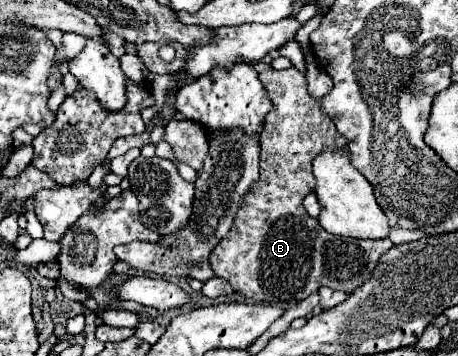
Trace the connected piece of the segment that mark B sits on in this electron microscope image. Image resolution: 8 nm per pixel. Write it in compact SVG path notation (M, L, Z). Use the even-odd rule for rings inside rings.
M289 67L285 71L275 71L275 69L269 69L269 71L263 71L259 75L261 83L265 85L267 93L269 93L269 99L273 101L273 113L267 115L265 119L265 129L261 133L261 161L259 161L259 169L261 169L261 177L259 181L253 185L253 193L247 193L243 203L241 203L241 209L237 211L237 217L235 217L235 223L231 227L231 231L227 233L225 239L219 241L219 245L213 249L213 253L209 255L209 263L215 271L217 277L223 277L227 279L237 293L241 293L243 297L247 299L253 299L253 301L267 301L267 303L297 303L297 301L303 301L305 297L309 297L311 293L317 293L321 287L331 287L335 291L345 291L345 293L353 293L355 289L359 289L363 283L369 281L369 277L373 277L375 273L375 267L381 259L381 255L385 255L385 251L389 251L393 247L393 243L389 239L345 239L345 237L337 237L333 233L327 233L325 229L321 229L319 221L315 217L311 217L305 207L303 207L303 199L309 191L313 191L313 185L315 185L315 177L313 177L313 171L311 171L311 161L321 153L323 145L345 145L345 137L337 133L335 125L333 125L333 119L321 109L321 99L315 99L309 89L307 89L307 81L305 81L305 75L297 69L297 67Z

